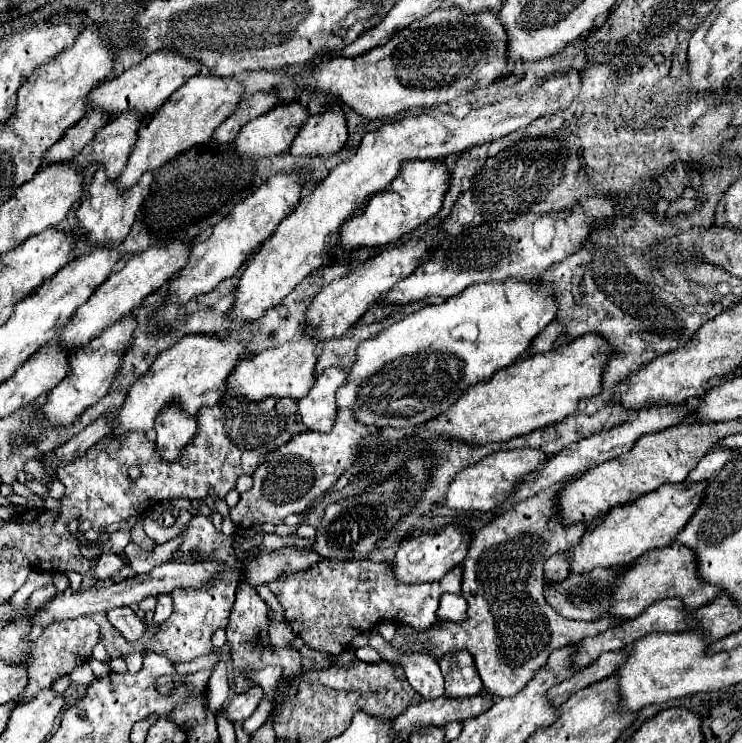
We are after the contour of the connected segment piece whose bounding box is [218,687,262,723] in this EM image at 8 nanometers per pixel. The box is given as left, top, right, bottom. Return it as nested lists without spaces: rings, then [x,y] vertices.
[[[252,687],[248,693],[242,693],[242,695],[236,695],[234,699],[230,699],[228,707],[220,709],[218,713],[222,713],[232,723],[242,723],[256,711],[260,699],[262,699],[262,689]]]

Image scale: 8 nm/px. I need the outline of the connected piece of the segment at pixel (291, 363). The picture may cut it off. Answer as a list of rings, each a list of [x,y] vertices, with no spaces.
[[[298,337],[290,343],[284,343],[276,349],[268,349],[264,353],[254,355],[252,359],[242,359],[232,369],[226,381],[226,397],[240,399],[248,403],[258,403],[266,397],[304,397],[314,385],[314,365],[316,365],[318,343],[308,337]]]

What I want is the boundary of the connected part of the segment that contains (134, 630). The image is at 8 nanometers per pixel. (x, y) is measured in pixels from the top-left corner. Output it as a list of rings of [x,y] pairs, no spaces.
[[[118,607],[108,611],[108,621],[122,633],[122,637],[130,643],[136,643],[146,633],[146,623],[138,619],[138,615],[130,607]]]

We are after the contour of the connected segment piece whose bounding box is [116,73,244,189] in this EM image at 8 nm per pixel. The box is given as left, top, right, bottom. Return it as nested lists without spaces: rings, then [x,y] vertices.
[[[204,73],[190,77],[186,81],[186,85],[182,85],[166,101],[166,105],[162,105],[162,109],[160,109],[160,113],[156,113],[156,117],[150,117],[148,121],[144,121],[140,125],[138,141],[136,141],[136,145],[134,145],[130,157],[128,157],[128,163],[126,163],[124,171],[116,179],[116,187],[118,189],[128,189],[128,187],[138,183],[142,173],[156,171],[166,161],[180,155],[182,151],[210,141],[214,129],[228,115],[234,113],[242,91],[244,91],[244,87],[236,81],[232,81],[232,79],[214,79],[214,77],[204,75]]]

